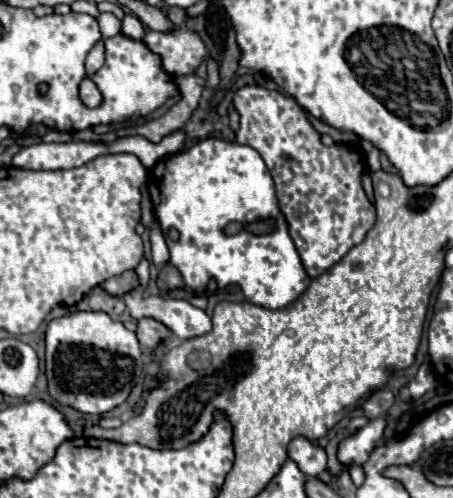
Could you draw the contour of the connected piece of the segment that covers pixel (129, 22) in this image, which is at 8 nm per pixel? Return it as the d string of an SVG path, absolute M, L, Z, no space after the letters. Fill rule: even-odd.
M127 13L122 20L122 30L120 30L122 36L126 38L132 38L132 40L142 40L144 38L144 26L142 22L134 16L132 13Z

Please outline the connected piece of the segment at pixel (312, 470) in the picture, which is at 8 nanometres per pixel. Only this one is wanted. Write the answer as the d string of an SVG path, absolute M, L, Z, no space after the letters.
M294 438L290 444L288 444L288 458L296 462L298 470L304 472L306 476L308 474L316 474L316 476L322 476L326 472L326 452L306 440L306 438Z

